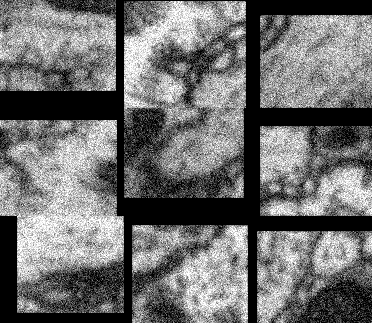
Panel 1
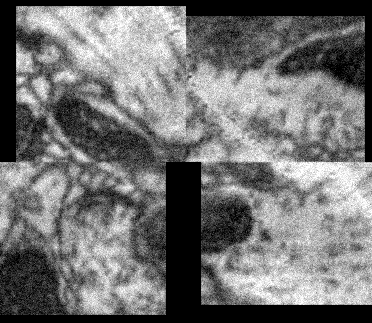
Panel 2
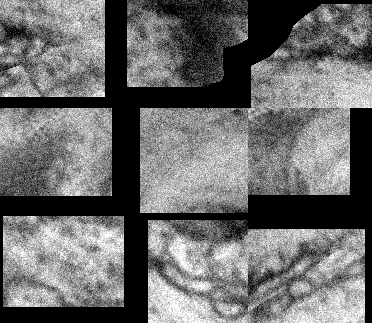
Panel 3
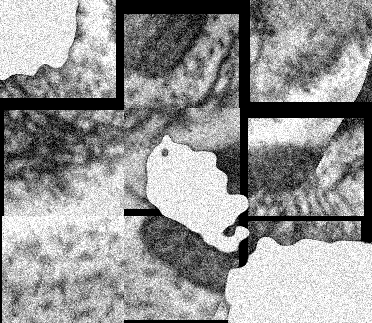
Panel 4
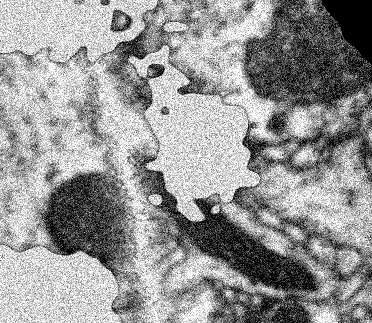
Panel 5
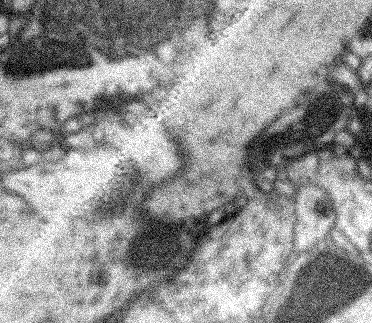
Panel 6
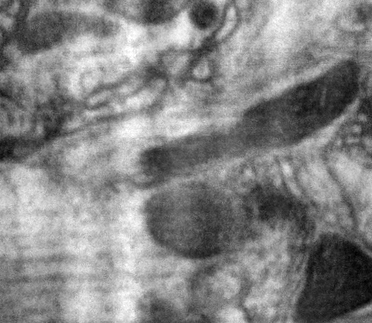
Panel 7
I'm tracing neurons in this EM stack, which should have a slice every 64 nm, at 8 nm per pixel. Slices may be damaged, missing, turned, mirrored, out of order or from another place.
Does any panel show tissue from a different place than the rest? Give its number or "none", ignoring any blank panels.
none

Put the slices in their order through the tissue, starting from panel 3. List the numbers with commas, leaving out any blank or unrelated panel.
3, 1, 6, 2, 7, 5, 4

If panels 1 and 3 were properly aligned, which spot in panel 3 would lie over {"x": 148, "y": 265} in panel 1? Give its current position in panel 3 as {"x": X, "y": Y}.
{"x": 194, "y": 0}

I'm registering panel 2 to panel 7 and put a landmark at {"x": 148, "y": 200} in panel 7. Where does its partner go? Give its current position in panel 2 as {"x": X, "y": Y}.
{"x": 256, "y": 198}

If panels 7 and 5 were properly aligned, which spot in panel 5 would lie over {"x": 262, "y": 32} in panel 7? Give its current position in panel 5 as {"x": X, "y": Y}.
{"x": 290, "y": 189}

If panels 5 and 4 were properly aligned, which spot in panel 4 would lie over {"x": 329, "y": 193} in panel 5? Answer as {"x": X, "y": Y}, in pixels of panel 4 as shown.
{"x": 287, "y": 34}

